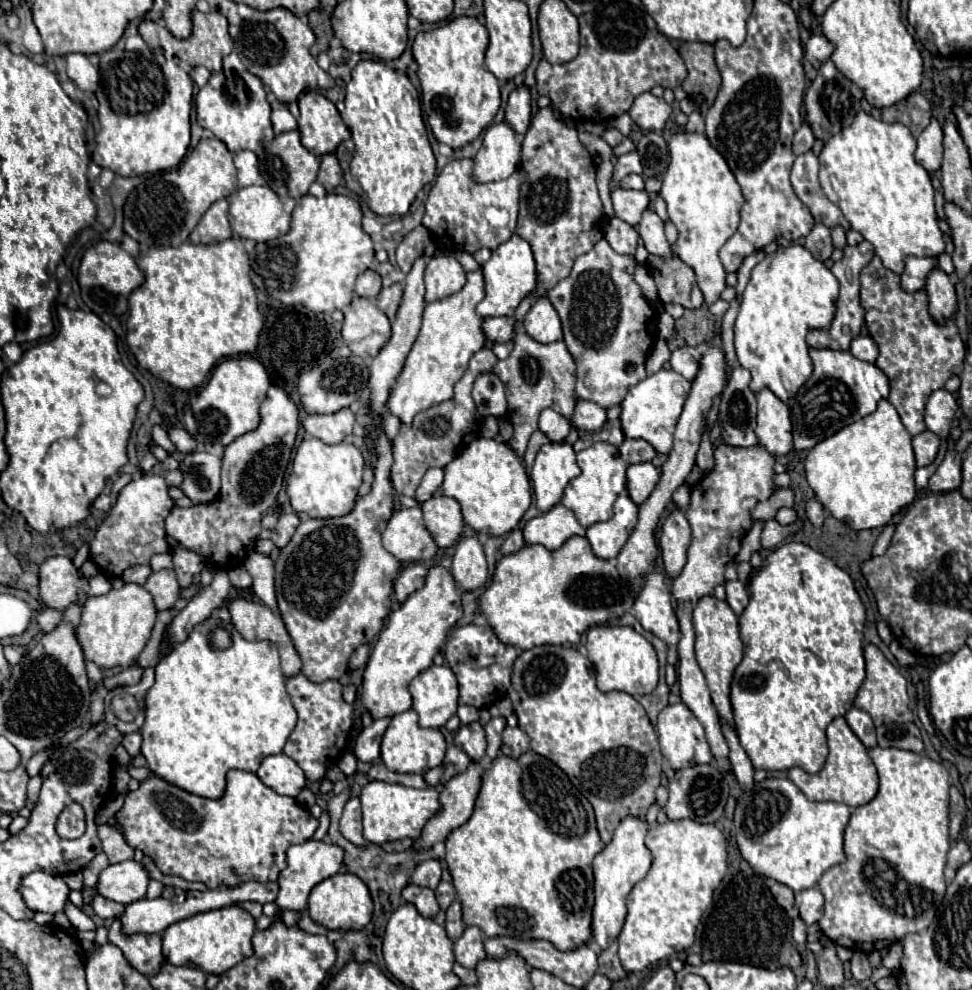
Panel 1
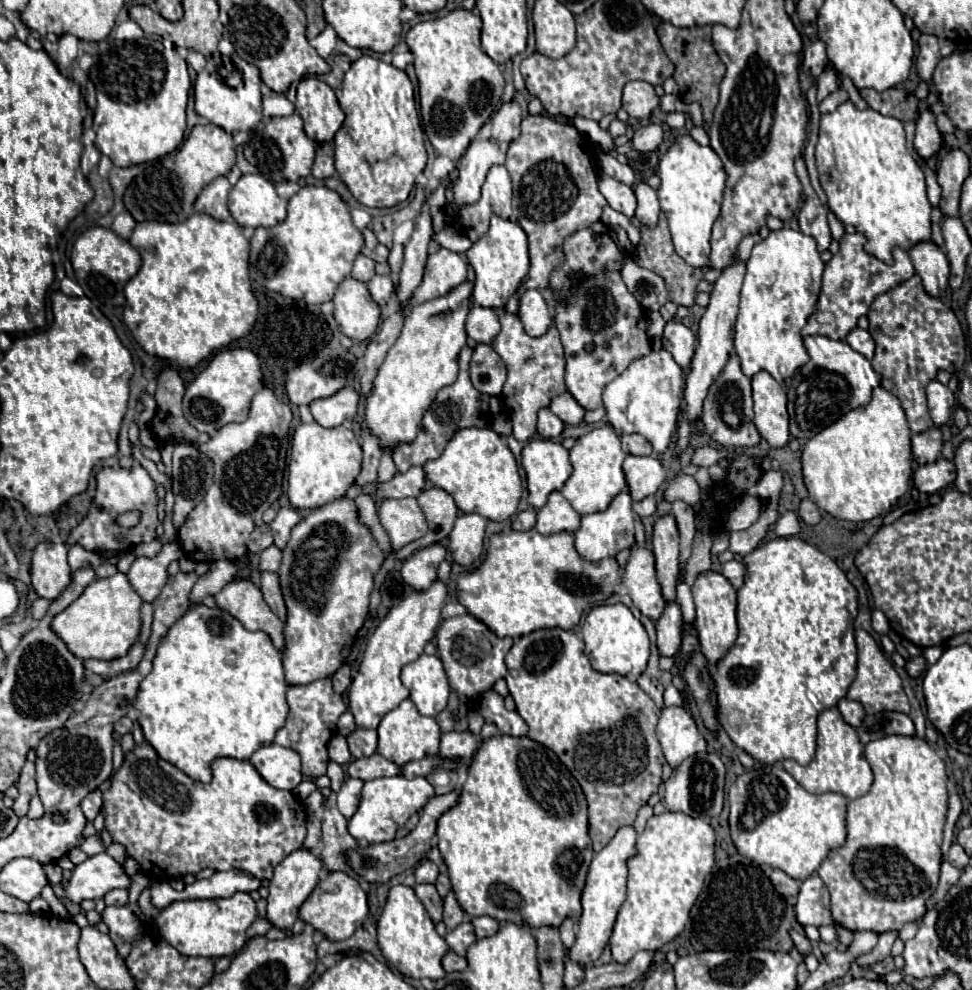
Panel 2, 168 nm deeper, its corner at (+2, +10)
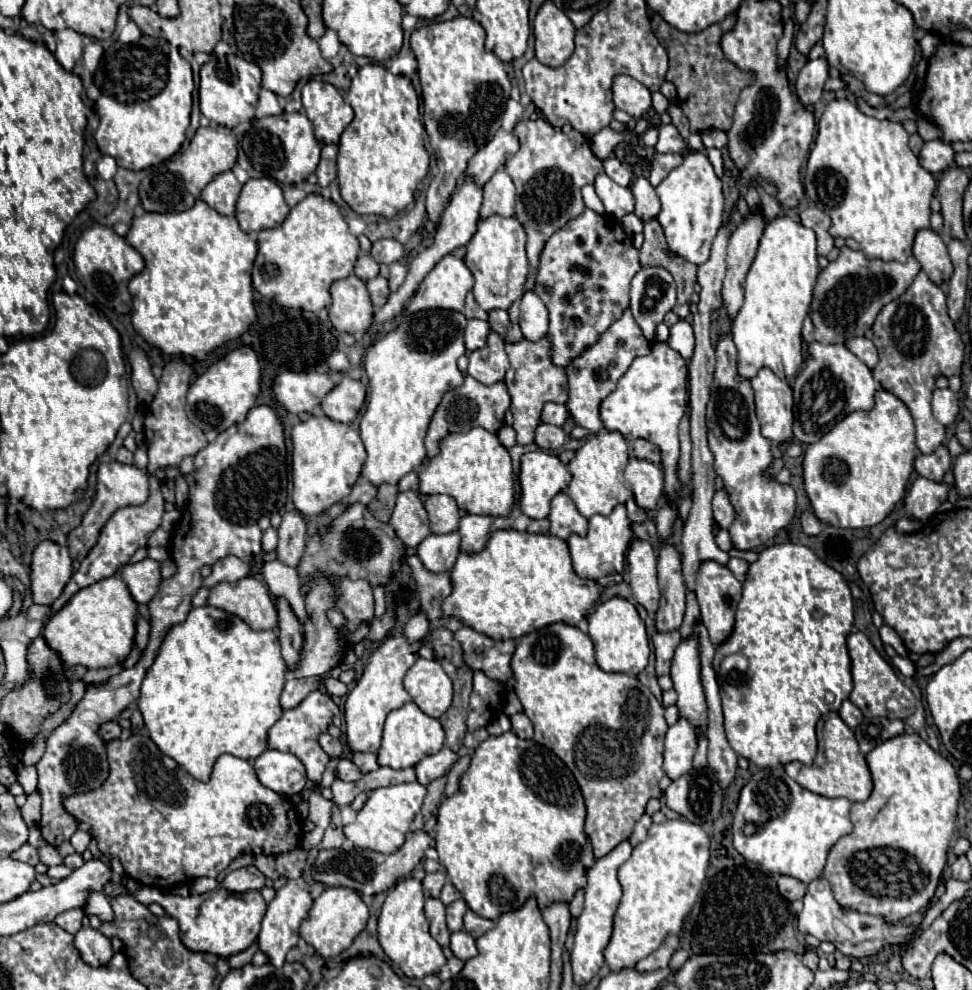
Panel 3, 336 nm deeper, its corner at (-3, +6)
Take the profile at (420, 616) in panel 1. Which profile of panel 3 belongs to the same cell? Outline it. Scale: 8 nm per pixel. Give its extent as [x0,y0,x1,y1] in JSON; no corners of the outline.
[345,635,425,753]

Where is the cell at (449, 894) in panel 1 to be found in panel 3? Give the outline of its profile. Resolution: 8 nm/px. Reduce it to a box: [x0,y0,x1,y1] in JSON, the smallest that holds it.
[439,881,461,905]

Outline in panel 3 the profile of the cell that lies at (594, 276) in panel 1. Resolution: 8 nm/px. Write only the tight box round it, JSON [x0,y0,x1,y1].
[567,309,651,433]

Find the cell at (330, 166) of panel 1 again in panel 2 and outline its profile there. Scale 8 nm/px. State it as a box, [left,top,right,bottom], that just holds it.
[312,143,336,179]

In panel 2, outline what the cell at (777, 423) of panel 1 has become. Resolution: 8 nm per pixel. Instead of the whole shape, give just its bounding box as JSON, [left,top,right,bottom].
[752,371,790,447]

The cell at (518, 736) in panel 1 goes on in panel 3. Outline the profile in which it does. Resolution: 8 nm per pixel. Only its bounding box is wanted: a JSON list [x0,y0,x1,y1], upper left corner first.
[509,713,533,739]

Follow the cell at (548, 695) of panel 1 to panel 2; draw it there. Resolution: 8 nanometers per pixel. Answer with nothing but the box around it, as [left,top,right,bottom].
[506,627,664,851]

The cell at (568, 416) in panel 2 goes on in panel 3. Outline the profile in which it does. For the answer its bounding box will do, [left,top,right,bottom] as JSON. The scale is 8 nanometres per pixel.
[541,403,569,427]

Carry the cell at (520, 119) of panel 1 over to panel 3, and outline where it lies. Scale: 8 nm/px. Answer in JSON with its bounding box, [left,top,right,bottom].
[465,129,519,185]

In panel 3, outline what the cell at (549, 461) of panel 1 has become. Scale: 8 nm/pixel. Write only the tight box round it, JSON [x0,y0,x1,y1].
[519,451,571,519]

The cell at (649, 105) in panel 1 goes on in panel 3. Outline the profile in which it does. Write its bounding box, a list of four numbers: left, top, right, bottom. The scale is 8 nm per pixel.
[613,75,651,117]

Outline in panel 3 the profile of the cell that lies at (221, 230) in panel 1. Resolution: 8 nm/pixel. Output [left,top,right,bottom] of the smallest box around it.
[201,171,241,215]

